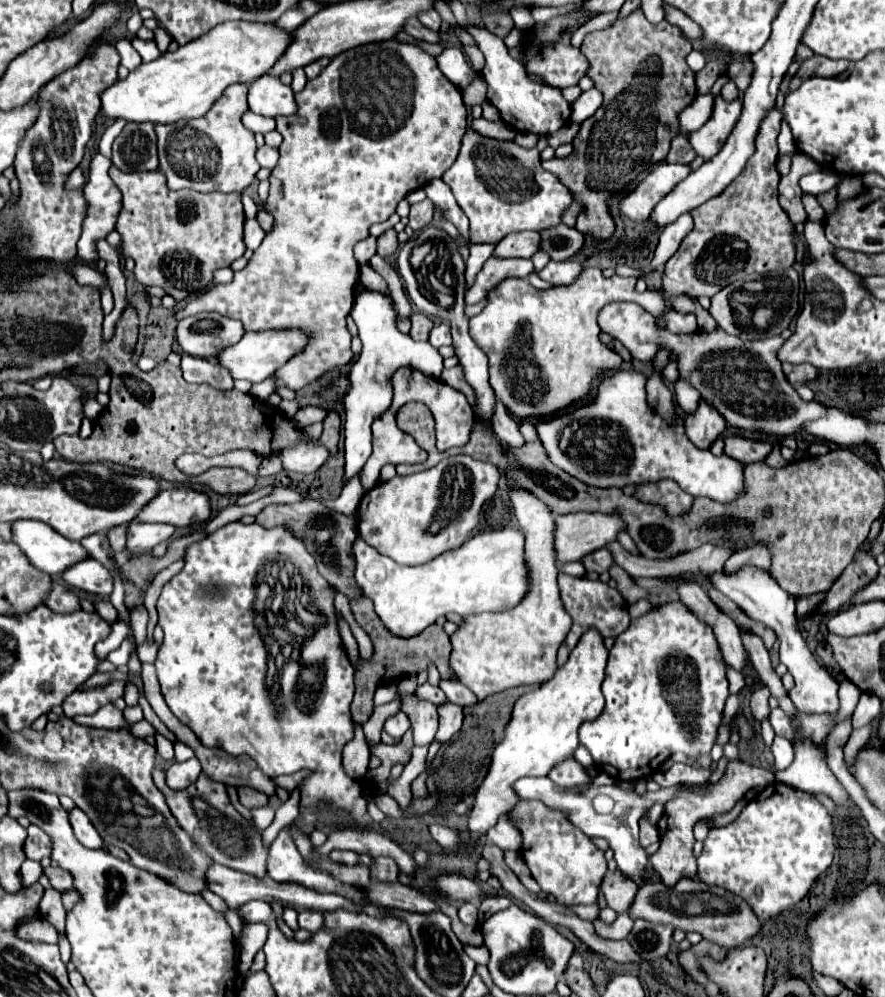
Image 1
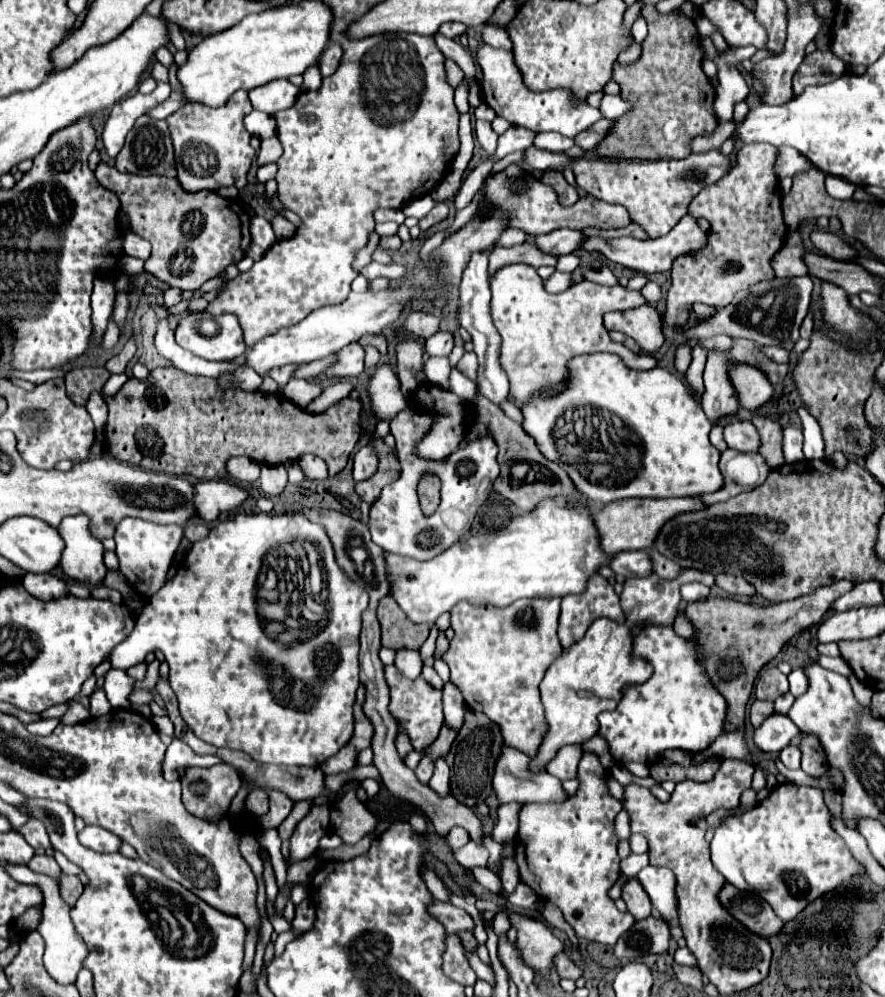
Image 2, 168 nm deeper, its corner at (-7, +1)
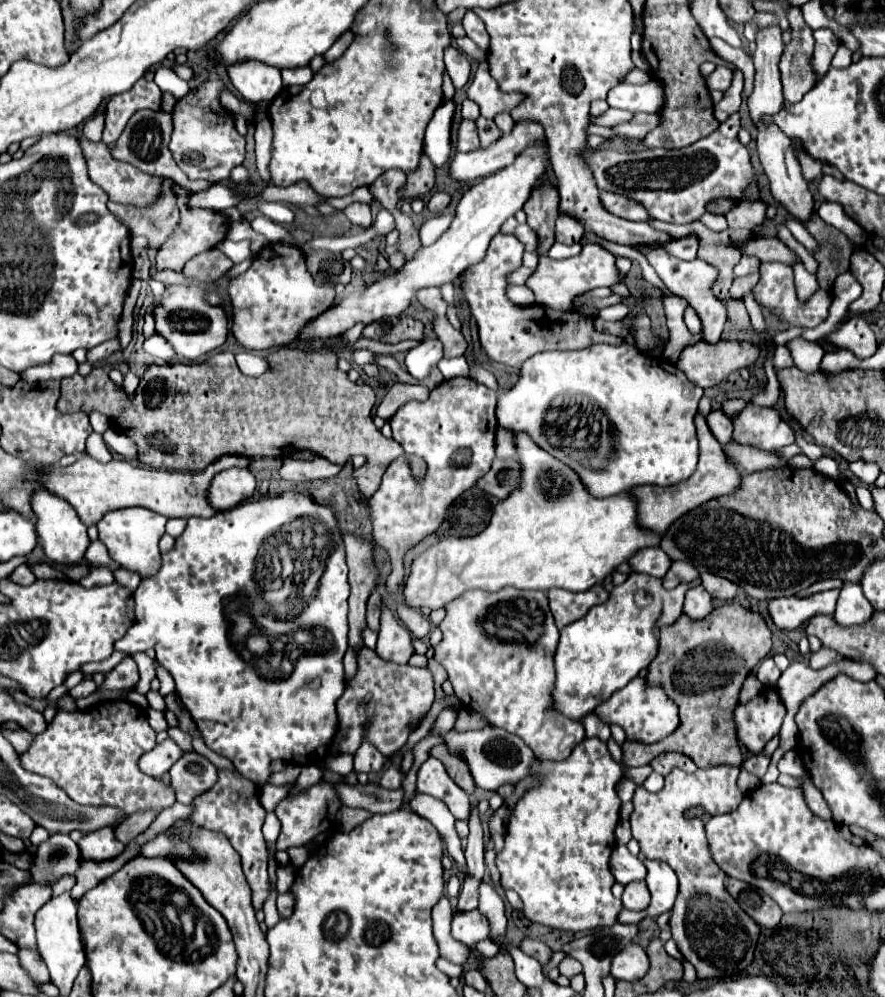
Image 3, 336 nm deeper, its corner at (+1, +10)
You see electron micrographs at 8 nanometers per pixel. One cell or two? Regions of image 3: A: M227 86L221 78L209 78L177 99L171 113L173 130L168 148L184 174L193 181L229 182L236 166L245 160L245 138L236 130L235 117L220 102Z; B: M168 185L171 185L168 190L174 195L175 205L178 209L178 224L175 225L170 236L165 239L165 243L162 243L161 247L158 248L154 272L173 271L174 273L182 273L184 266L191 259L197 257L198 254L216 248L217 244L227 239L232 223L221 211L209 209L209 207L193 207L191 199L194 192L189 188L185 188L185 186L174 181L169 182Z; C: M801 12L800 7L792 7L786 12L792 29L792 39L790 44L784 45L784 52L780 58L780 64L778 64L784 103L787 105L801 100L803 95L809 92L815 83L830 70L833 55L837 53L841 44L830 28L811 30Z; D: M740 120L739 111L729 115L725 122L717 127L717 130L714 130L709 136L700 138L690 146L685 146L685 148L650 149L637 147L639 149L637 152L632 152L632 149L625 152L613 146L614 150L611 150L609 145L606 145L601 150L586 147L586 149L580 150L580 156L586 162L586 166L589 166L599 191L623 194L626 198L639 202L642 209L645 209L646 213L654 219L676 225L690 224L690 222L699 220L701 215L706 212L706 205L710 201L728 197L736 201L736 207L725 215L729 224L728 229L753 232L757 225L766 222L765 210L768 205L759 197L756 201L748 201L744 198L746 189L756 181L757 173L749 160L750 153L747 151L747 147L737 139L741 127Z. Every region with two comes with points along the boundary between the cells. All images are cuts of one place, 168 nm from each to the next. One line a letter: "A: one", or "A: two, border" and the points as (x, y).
A: one
B: one
C: two, border (814, 30), (812, 33), (814, 45), (811, 64), (819, 79)
D: one

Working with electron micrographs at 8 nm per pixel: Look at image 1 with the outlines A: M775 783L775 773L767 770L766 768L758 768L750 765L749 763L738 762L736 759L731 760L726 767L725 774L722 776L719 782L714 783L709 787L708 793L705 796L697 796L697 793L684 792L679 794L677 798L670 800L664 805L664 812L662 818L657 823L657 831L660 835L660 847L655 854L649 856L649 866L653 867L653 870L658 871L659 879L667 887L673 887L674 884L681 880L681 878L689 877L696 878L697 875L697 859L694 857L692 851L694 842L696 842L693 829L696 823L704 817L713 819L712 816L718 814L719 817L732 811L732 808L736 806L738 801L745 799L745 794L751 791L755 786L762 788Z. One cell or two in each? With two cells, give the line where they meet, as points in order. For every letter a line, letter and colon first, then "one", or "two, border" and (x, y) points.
A: one

